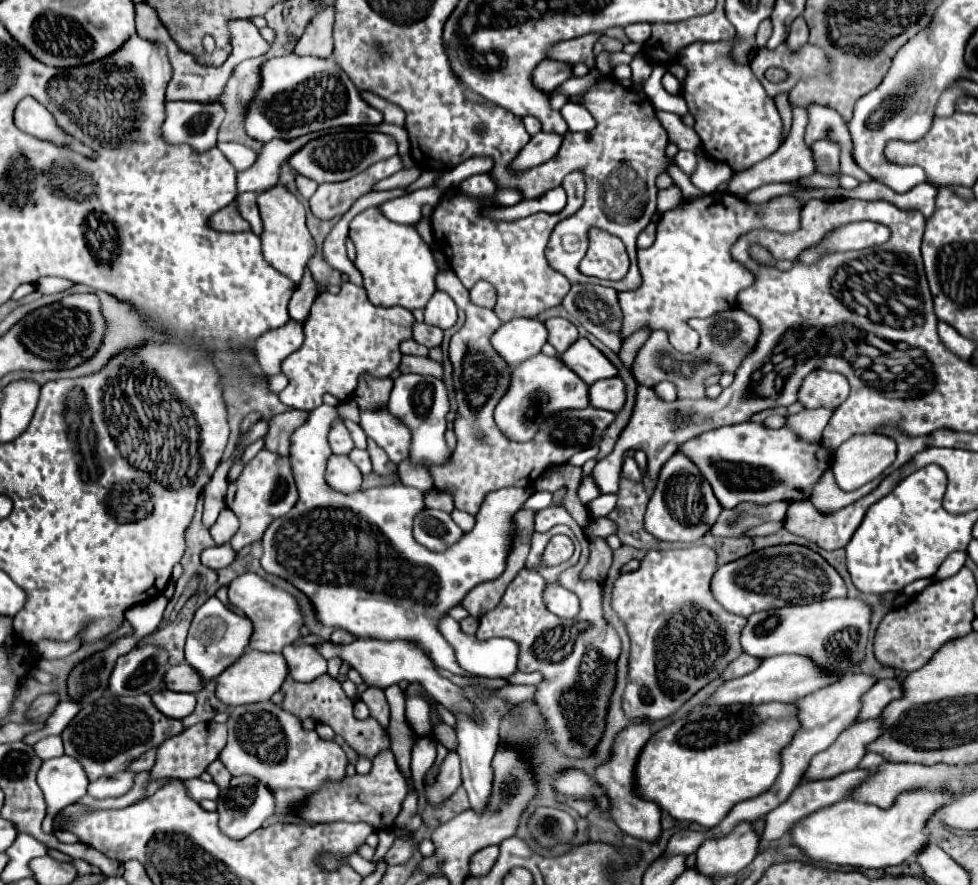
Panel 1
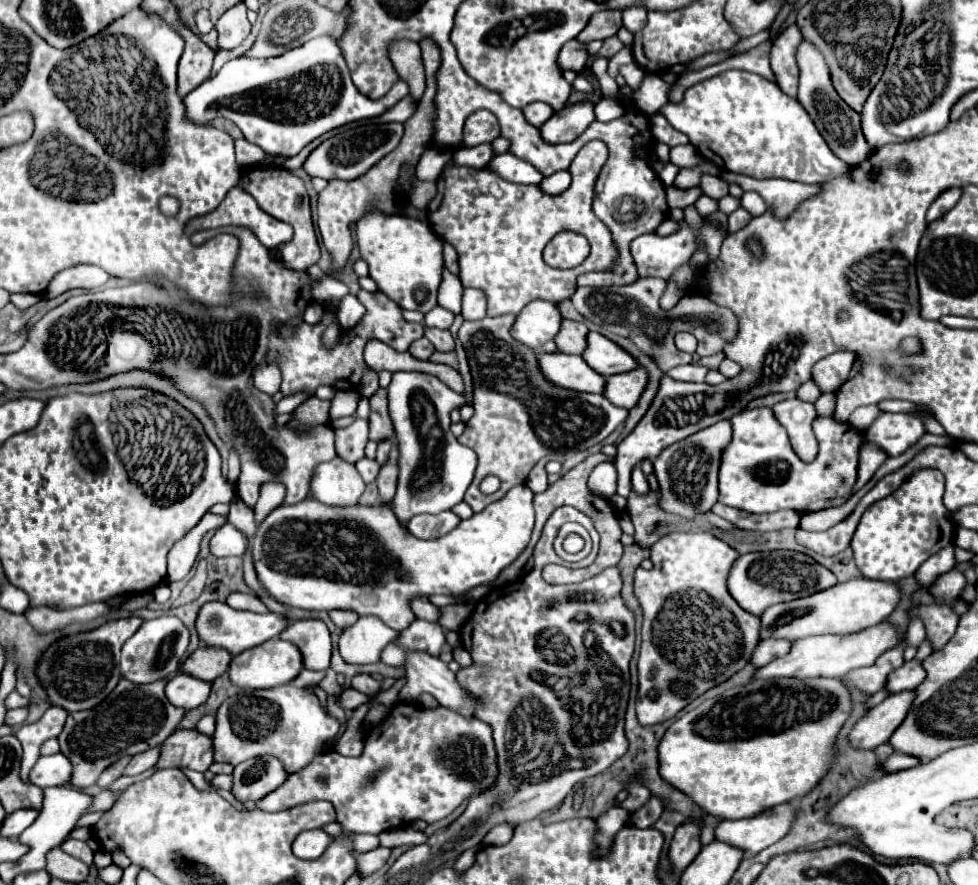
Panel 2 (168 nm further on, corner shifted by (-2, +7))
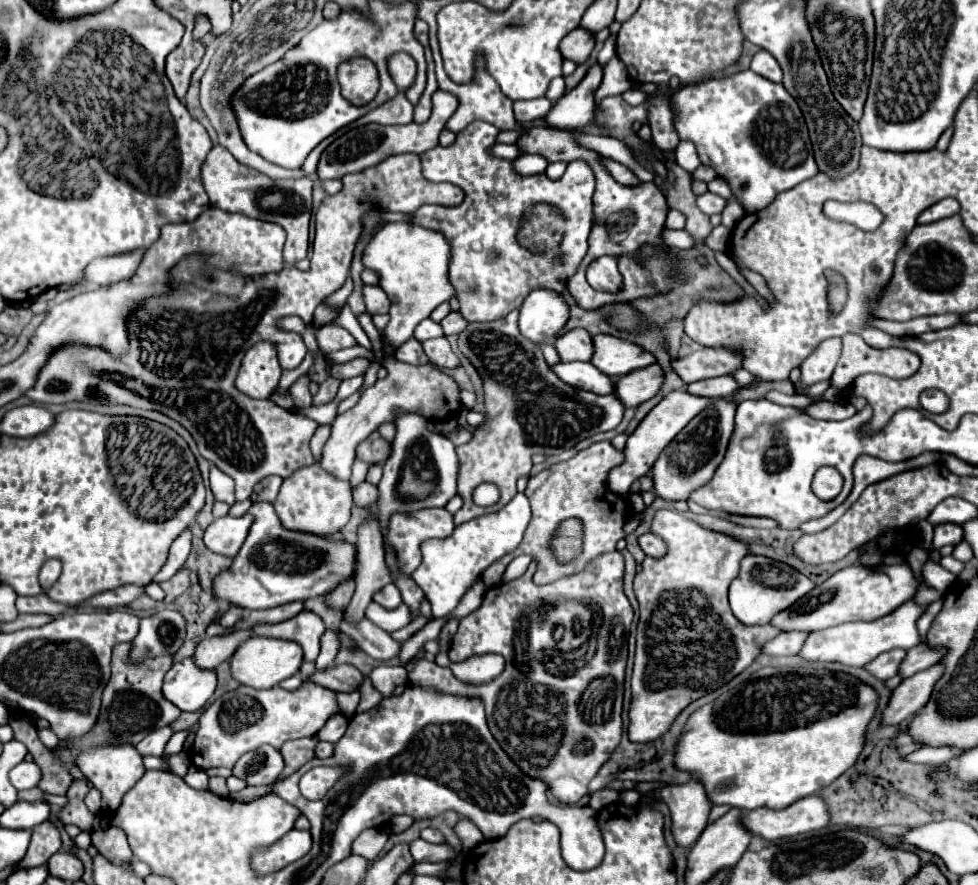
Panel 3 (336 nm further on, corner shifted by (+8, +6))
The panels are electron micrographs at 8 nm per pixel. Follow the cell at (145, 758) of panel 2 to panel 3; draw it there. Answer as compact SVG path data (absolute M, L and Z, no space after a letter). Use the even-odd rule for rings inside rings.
M169 726L159 728L159 730L147 734L135 748L141 756L161 756L167 740L171 738L171 734L173 734L173 730Z

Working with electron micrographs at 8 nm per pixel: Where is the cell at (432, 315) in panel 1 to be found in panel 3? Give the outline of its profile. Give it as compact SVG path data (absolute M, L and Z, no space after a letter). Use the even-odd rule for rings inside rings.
M425 318L423 322L419 322L419 326L415 328L415 334L413 334L419 342L425 342L429 338L439 338L443 336L443 330L441 330L441 324L439 322L433 322L431 318Z

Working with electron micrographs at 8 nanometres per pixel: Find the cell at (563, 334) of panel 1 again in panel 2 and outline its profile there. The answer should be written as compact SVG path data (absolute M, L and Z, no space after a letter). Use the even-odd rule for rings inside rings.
M563 321L561 331L555 335L557 349L567 355L583 355L587 349L587 325L579 321Z

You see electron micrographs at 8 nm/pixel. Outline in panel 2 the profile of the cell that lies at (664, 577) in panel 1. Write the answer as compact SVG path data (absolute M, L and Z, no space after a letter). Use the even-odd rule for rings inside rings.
M669 533L653 547L653 569L637 569L635 595L643 607L643 645L639 655L637 719L641 725L657 725L675 717L685 705L705 691L721 685L741 671L759 643L761 619L743 611L729 595L727 577L739 553L711 533Z

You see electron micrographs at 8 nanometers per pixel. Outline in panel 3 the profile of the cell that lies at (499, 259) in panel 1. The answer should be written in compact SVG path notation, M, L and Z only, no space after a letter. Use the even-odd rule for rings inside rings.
M471 122L465 130L457 134L457 140L447 146L435 146L433 150L421 154L421 164L423 164L423 176L431 182L451 182L457 184L465 192L465 200L459 206L421 206L413 214L413 224L423 226L427 230L437 230L441 232L449 246L451 246L451 260L449 260L449 278L451 284L457 292L461 314L465 316L467 322L489 322L507 316L511 310L517 310L523 302L523 298L535 290L535 288L549 288L557 290L559 294L567 288L567 278L571 278L577 272L577 266L581 264L583 256L587 254L587 238L591 232L593 224L593 210L591 210L591 196L595 190L595 176L593 170L587 162L573 160L567 164L567 170L561 180L549 180L545 174L537 176L519 176L513 172L511 162L499 160L489 156L487 148L495 144L496 137L500 131L495 130L487 122ZM535 204L549 204L559 210L559 218L565 226L565 234L561 242L557 244L555 252L561 256L555 258L545 258L547 252L531 252L519 242L519 228L521 228L521 218L527 214L527 210Z

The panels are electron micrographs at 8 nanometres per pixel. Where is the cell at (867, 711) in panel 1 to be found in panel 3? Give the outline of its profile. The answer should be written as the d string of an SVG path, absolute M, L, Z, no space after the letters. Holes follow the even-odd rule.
M919 644L913 650L907 650L907 656L899 666L899 676L911 678L913 674L927 670L929 666L939 662L941 654L943 654L943 650L931 650L927 644Z

